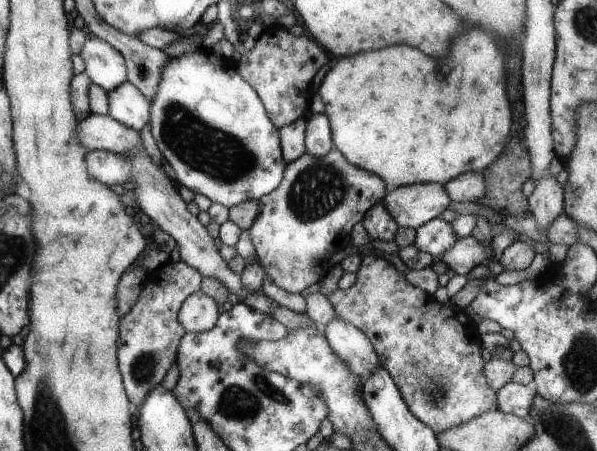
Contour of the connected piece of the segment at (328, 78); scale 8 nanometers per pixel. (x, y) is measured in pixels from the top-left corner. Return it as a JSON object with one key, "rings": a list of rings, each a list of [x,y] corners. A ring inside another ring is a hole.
{"rings":[[[472,24],[468,32],[458,34],[454,50],[440,60],[410,46],[390,46],[342,58],[324,76],[317,92],[330,121],[333,147],[354,166],[379,175],[391,191],[418,183],[445,185],[462,174],[484,172],[502,154],[512,130],[506,82],[504,52],[496,36]]]}

